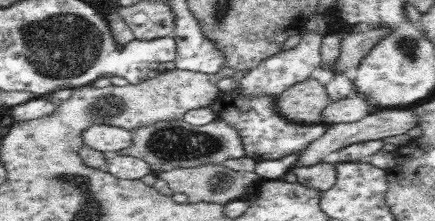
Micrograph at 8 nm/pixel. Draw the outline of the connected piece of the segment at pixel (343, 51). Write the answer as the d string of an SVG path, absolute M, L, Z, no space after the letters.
M387 27L382 28L356 29L353 34L347 34L341 39L340 57L331 67L335 75L343 74L349 68L358 66L378 41L390 33Z

